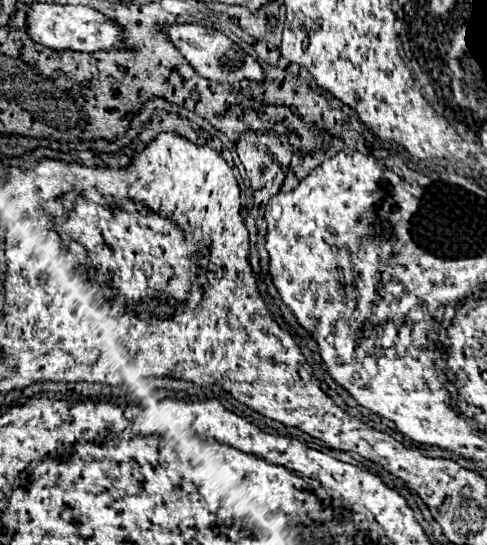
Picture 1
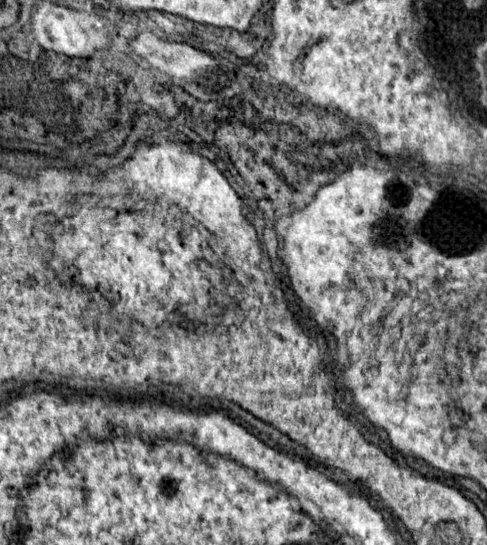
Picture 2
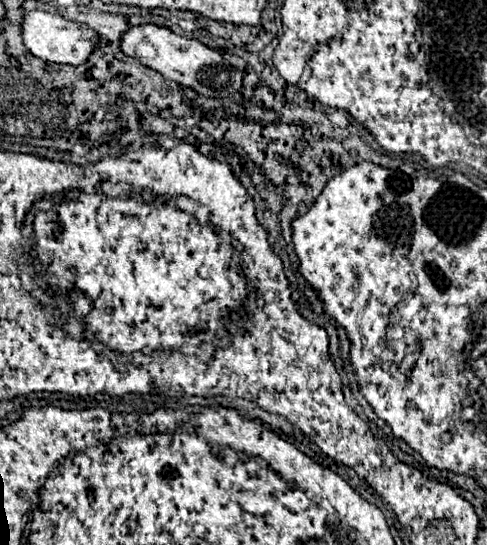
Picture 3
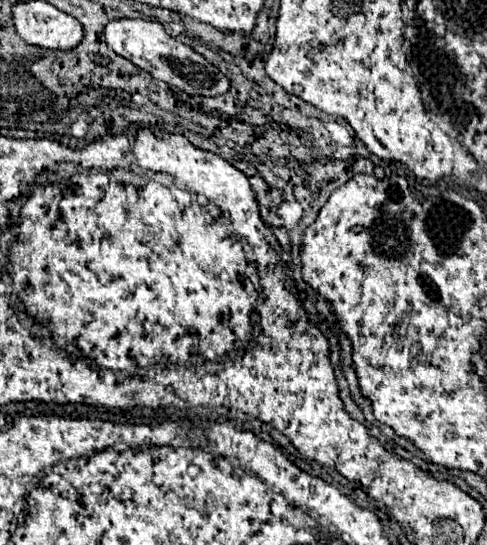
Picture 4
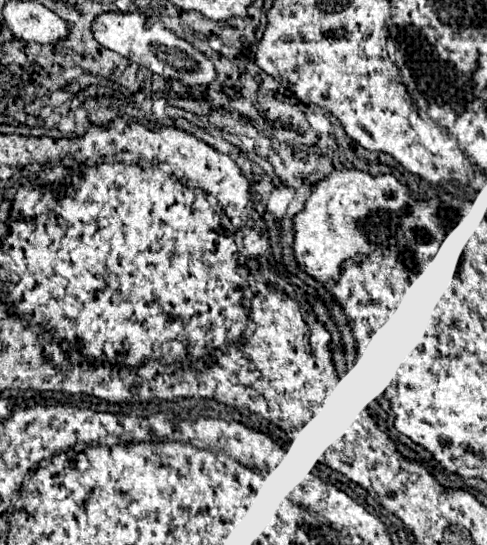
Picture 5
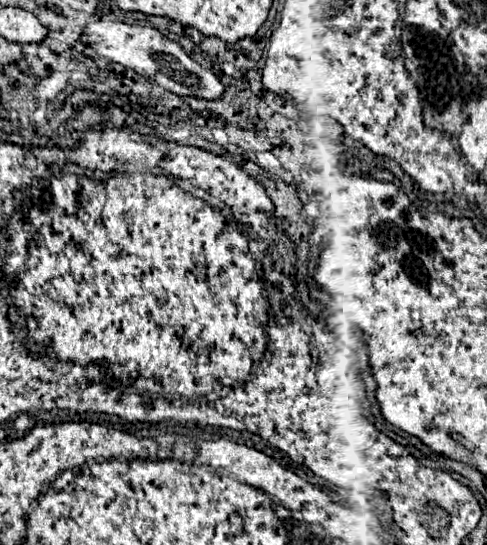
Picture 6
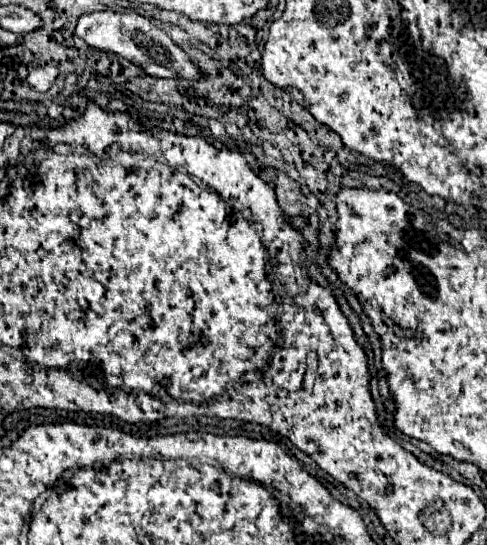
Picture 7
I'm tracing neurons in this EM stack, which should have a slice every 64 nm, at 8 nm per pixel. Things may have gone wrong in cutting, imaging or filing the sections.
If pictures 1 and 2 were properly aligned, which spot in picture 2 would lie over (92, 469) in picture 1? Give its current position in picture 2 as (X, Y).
(95, 466)

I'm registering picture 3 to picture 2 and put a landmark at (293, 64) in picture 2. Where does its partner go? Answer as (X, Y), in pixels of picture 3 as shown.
(304, 61)

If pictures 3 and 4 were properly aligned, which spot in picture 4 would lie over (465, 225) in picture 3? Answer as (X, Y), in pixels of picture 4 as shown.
(457, 236)

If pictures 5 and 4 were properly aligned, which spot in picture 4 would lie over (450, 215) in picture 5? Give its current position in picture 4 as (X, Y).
(451, 221)

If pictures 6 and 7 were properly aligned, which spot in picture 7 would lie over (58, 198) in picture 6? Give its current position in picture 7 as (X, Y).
(51, 182)

